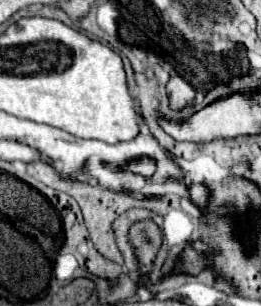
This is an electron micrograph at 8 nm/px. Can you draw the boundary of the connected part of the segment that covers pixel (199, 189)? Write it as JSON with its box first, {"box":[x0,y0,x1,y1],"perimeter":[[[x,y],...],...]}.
{"box":[189,185,209,209],"perimeter":[[[191,185],[189,187],[189,197],[191,197],[191,201],[199,209],[205,209],[207,207],[207,201],[209,201],[209,191],[203,185]]]}

